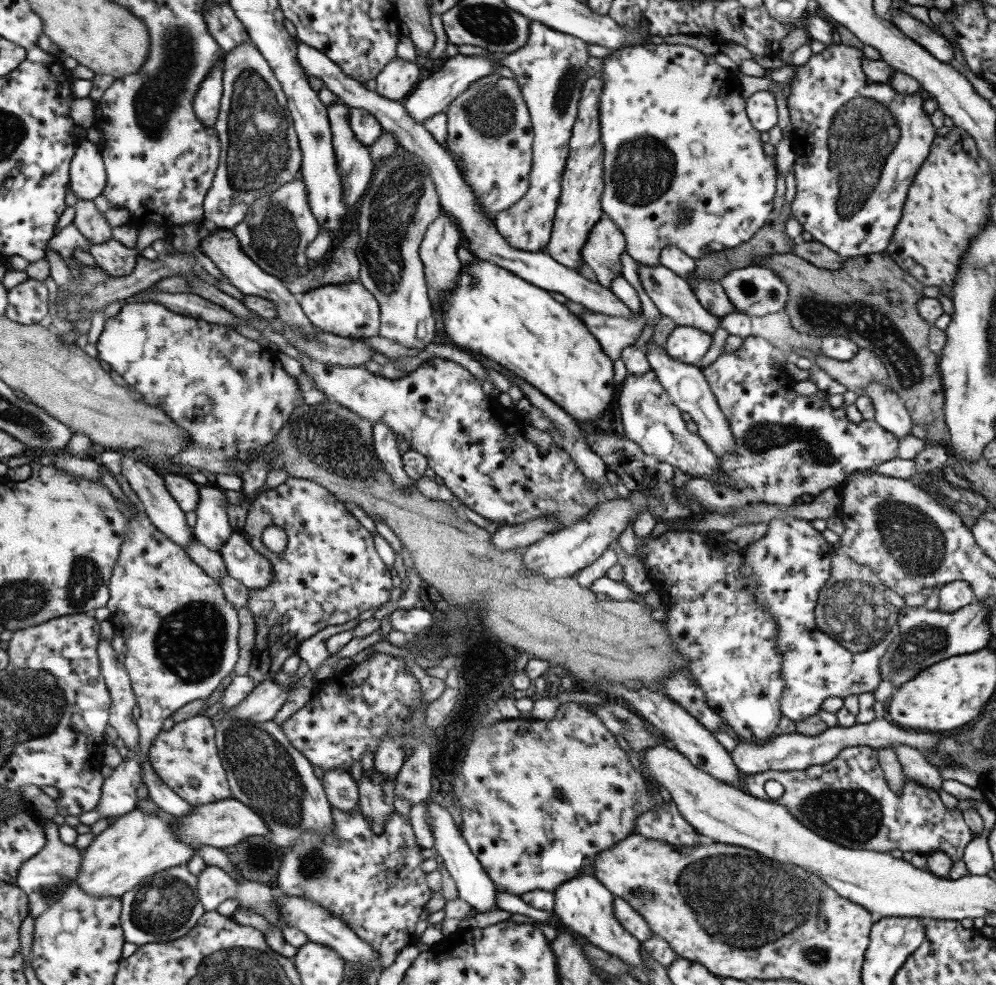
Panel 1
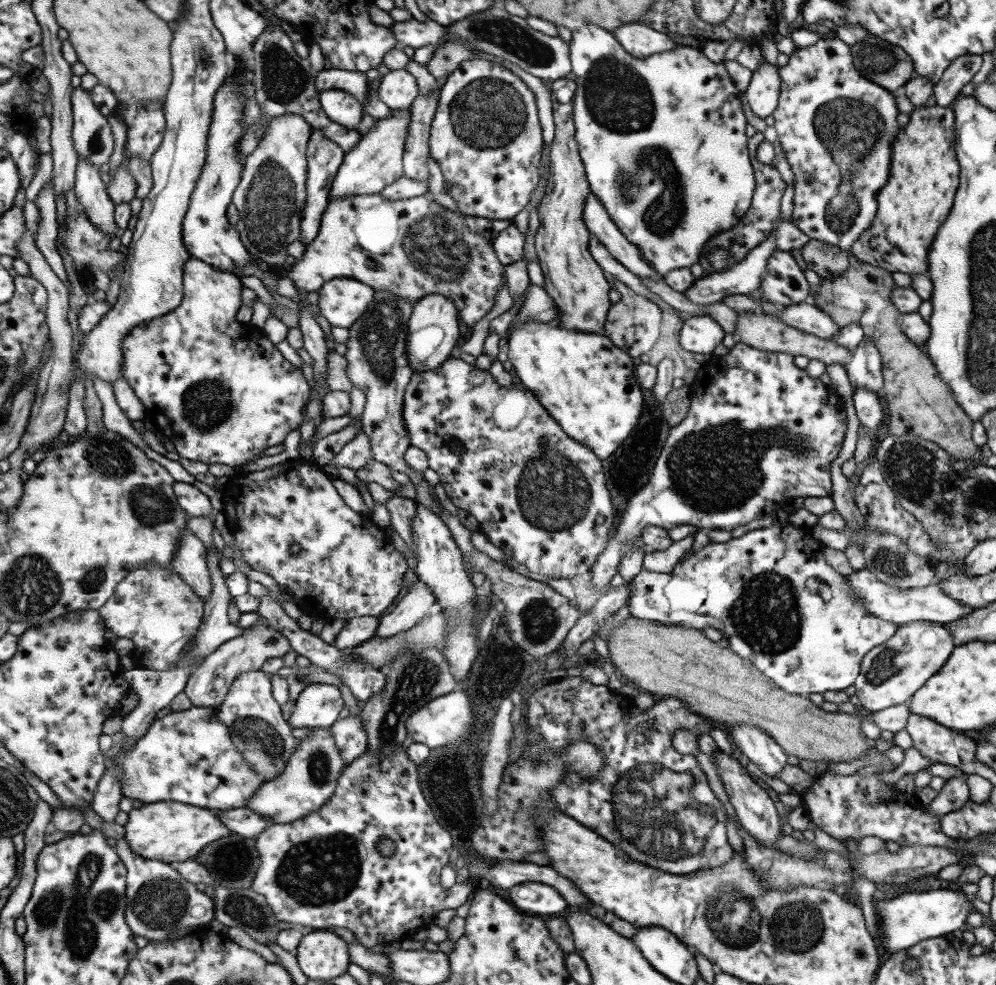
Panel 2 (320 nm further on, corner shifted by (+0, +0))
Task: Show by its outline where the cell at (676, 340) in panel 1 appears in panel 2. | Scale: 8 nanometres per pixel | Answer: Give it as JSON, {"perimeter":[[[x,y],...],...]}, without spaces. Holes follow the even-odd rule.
{"perimeter":[[[695,316],[683,322],[678,333],[678,345],[691,353],[710,354],[722,342],[724,332],[708,316]]]}

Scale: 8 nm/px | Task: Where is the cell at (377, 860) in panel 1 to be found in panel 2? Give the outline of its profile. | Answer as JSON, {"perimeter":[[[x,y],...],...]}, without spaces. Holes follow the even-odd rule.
{"perimeter":[[[399,745],[390,757],[380,757],[375,751],[367,751],[357,756],[349,766],[345,766],[341,772],[335,789],[331,797],[327,799],[326,804],[318,810],[306,814],[303,818],[298,818],[291,824],[272,824],[265,828],[255,839],[255,850],[259,857],[259,866],[256,868],[250,889],[259,894],[265,901],[267,907],[271,909],[272,915],[283,924],[283,926],[307,926],[310,928],[322,929],[327,926],[339,926],[339,928],[347,928],[352,932],[356,942],[371,949],[373,946],[390,944],[393,941],[398,942],[404,938],[410,938],[417,932],[418,928],[426,927],[431,924],[433,916],[445,909],[457,909],[461,907],[469,895],[473,896],[475,887],[467,880],[462,883],[455,883],[449,890],[443,890],[439,884],[440,870],[447,864],[452,863],[453,848],[451,847],[451,836],[447,830],[435,821],[434,814],[431,813],[429,806],[423,794],[421,793],[418,775],[416,774],[415,764],[409,762],[409,757],[404,748]],[[379,839],[389,839],[394,846],[394,850],[390,856],[382,856],[375,846]]]}

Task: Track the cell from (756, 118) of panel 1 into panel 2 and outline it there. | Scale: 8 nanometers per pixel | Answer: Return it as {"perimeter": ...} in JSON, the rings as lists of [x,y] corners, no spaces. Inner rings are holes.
{"perimeter":[[[763,60],[752,73],[753,76],[743,94],[751,112],[763,119],[772,115],[778,103],[780,93],[778,66]]]}

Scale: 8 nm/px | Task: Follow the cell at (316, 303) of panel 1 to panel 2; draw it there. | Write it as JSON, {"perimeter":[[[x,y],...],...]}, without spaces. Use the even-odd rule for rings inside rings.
{"perimeter":[[[333,278],[317,290],[317,308],[331,327],[349,329],[373,299],[373,289],[347,278]]]}

